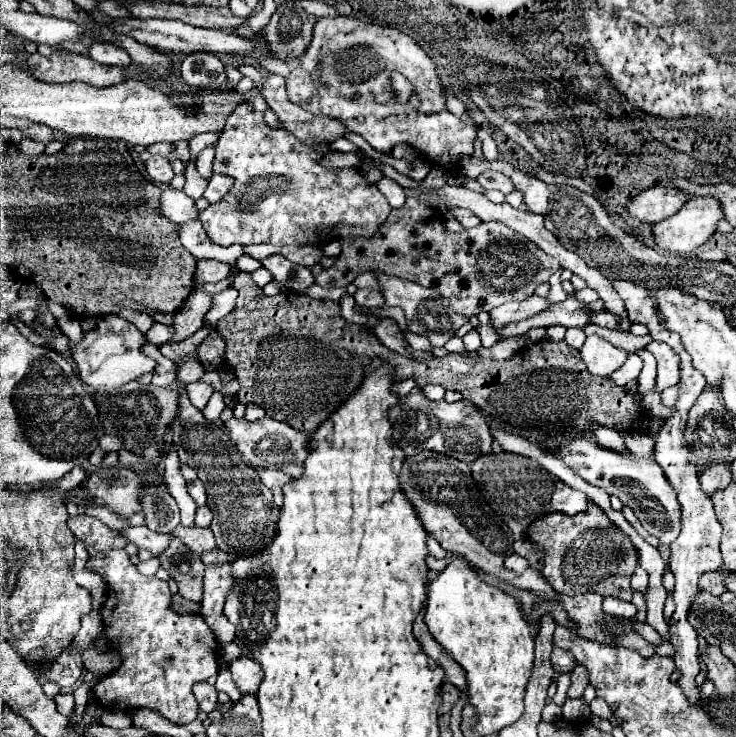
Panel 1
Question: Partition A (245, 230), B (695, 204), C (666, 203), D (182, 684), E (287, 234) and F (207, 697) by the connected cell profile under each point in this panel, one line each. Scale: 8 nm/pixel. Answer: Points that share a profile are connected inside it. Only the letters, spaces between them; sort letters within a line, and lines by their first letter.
A E
B
C
D
F

